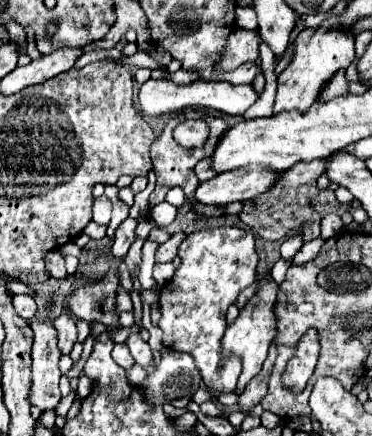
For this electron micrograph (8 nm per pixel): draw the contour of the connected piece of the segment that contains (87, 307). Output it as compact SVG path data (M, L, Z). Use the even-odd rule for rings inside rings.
M110 271L102 281L76 289L66 301L66 305L76 317L88 323L98 321L106 327L120 327L118 313L114 311L118 283L118 271Z

